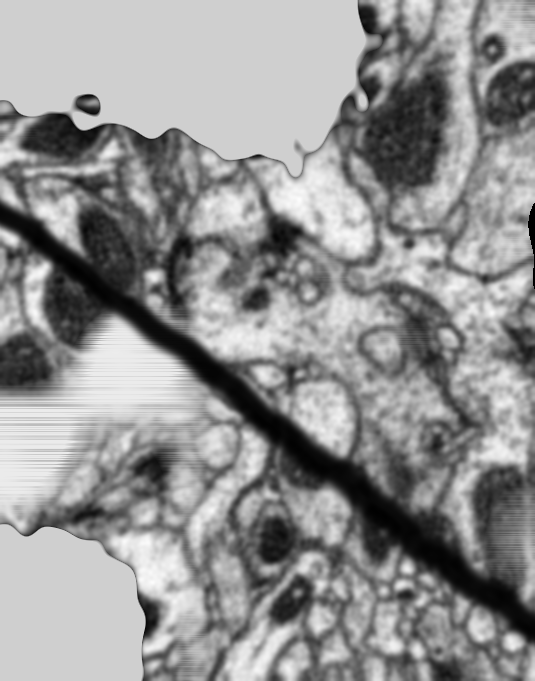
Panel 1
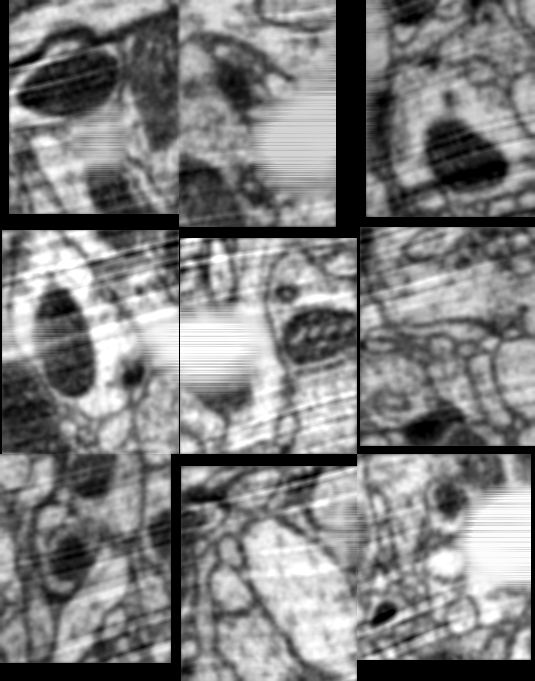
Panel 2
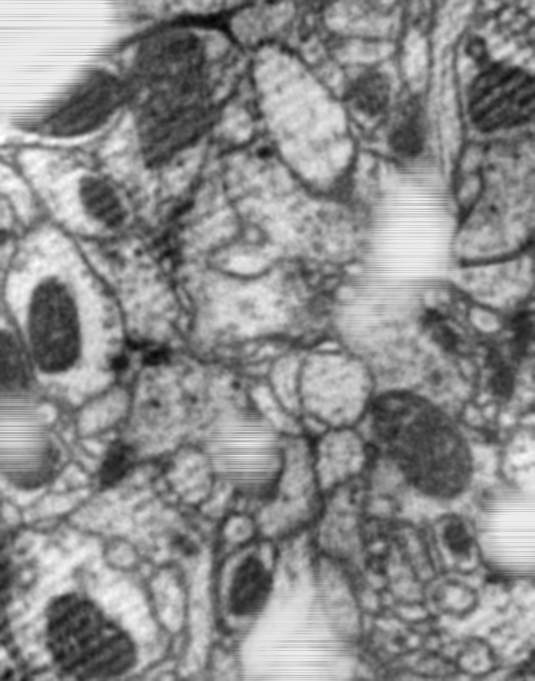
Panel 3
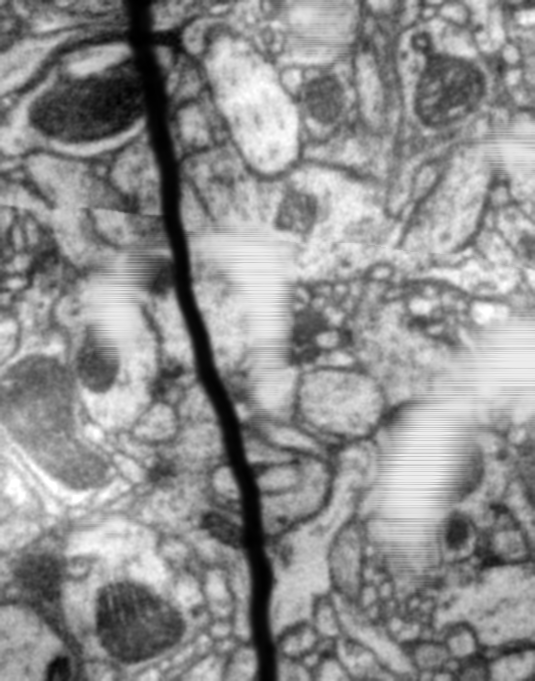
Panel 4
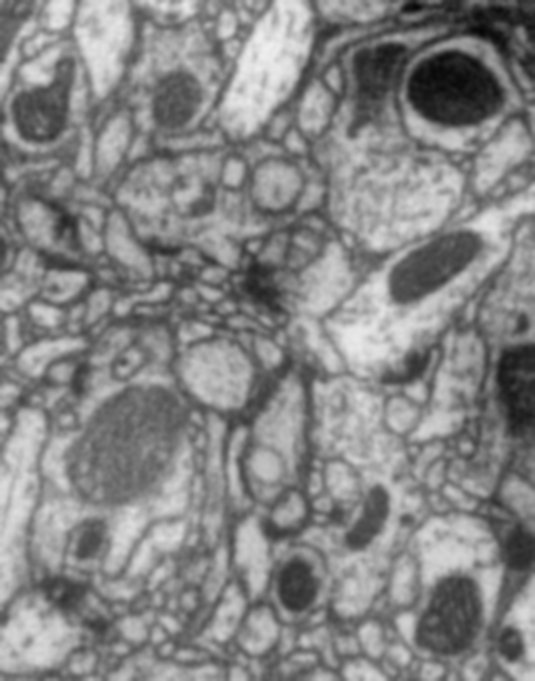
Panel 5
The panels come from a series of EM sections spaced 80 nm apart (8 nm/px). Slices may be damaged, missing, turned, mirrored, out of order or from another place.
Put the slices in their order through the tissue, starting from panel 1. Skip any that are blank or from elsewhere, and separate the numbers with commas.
1, 2, 3, 4, 5

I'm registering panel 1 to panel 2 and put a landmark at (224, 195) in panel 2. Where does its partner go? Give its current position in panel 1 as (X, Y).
(412, 452)

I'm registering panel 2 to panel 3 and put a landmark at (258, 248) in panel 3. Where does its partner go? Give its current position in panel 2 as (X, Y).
(443, 234)

